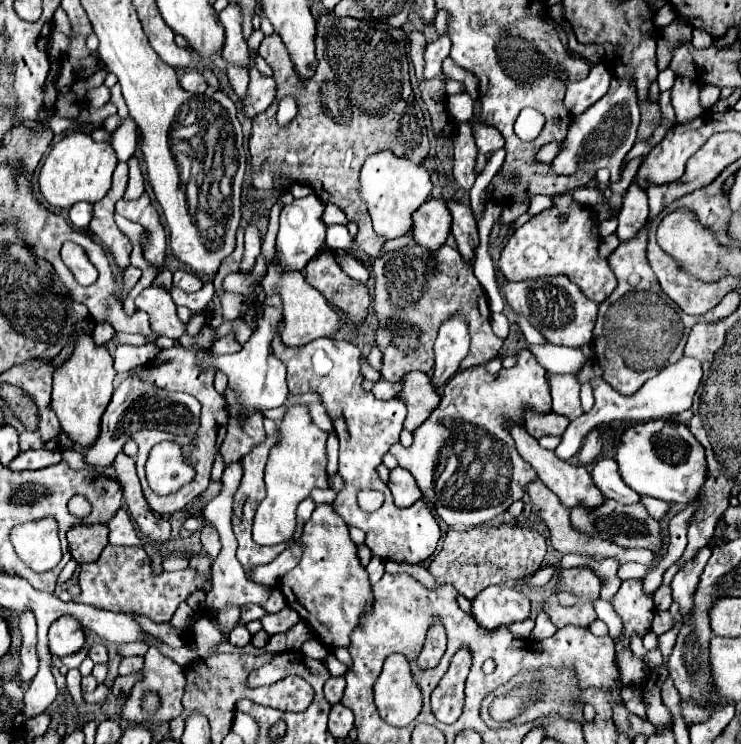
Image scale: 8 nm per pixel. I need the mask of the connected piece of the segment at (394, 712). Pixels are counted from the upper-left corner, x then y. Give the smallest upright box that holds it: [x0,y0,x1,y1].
[374,654,422,726]

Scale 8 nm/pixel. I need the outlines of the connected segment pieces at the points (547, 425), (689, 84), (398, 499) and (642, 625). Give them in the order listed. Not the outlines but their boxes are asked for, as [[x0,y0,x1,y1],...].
[[524,408,570,438],[672,78,704,124],[388,466,422,508],[610,580,654,652]]

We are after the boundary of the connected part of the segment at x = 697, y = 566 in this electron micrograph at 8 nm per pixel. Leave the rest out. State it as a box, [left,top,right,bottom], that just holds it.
[672,548,712,616]

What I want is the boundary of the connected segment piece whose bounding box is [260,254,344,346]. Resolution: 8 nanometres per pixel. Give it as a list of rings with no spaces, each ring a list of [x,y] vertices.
[[[278,254],[268,264],[268,272],[260,284],[266,292],[266,296],[278,296],[282,300],[282,306],[284,306],[282,342],[286,346],[302,346],[316,338],[328,338],[334,332],[344,328],[344,320],[340,318],[338,310],[334,306],[330,306],[328,300],[306,282],[302,272],[294,272],[294,270],[288,270],[286,266],[282,266],[278,260]]]

